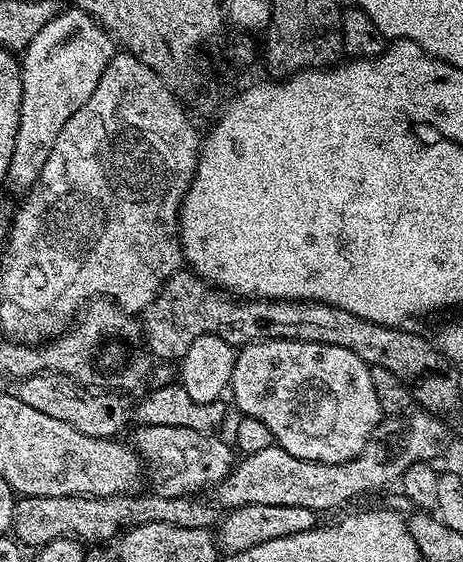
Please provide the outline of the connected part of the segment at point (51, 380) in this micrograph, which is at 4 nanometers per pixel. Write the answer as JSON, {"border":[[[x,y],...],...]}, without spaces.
{"border":[[[43,373],[21,380],[17,384],[16,394],[24,405],[32,405],[32,409],[40,409],[40,413],[48,413],[48,417],[56,417],[80,429],[80,433],[97,439],[117,436],[117,431],[126,423],[125,401],[118,395],[93,395],[90,391],[81,391],[78,386],[68,375]]]}

